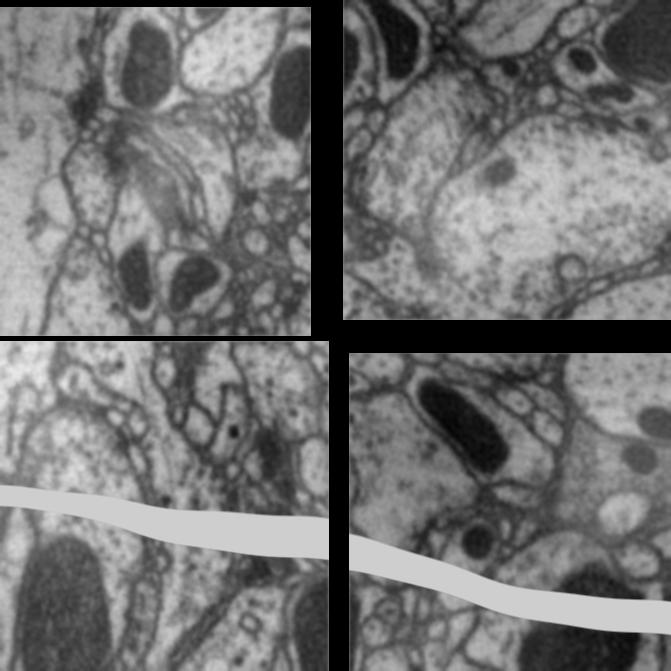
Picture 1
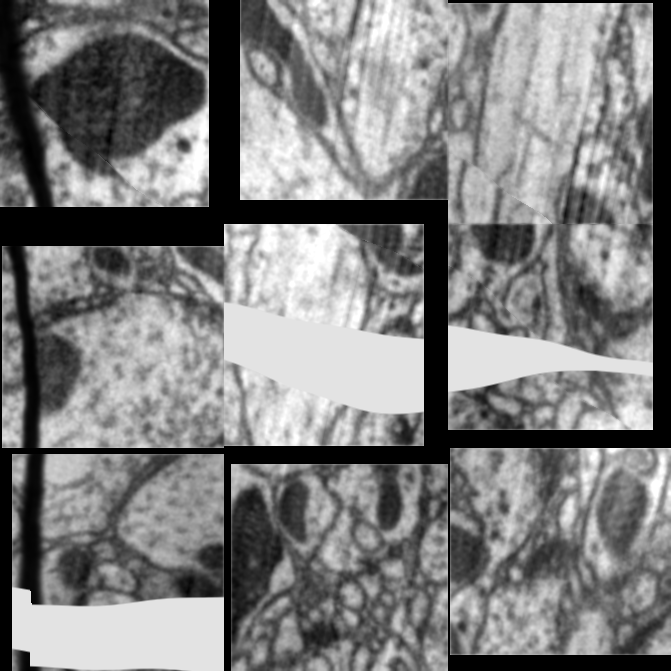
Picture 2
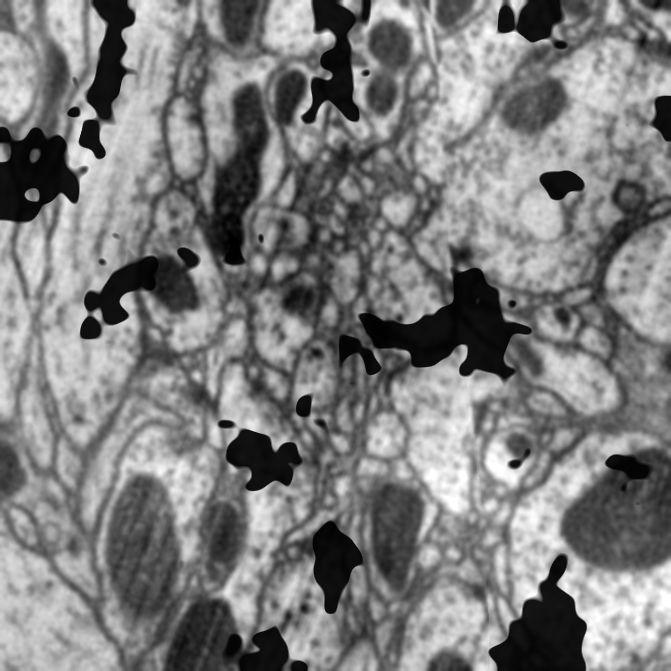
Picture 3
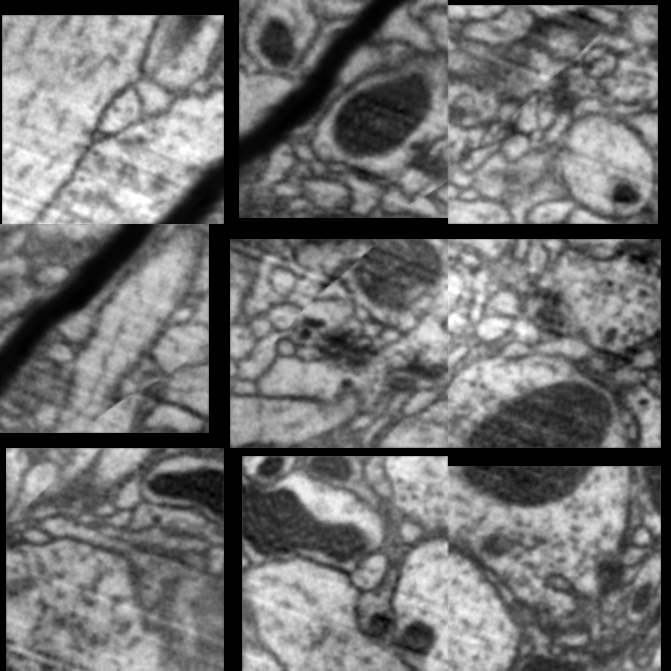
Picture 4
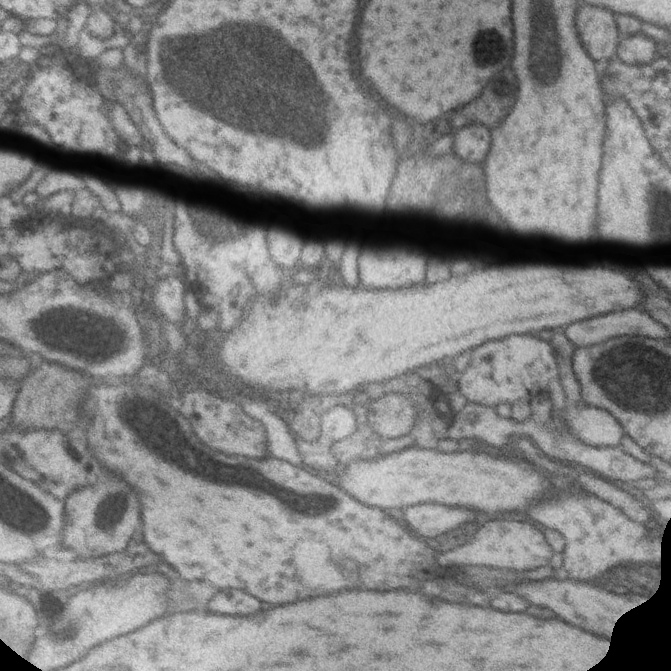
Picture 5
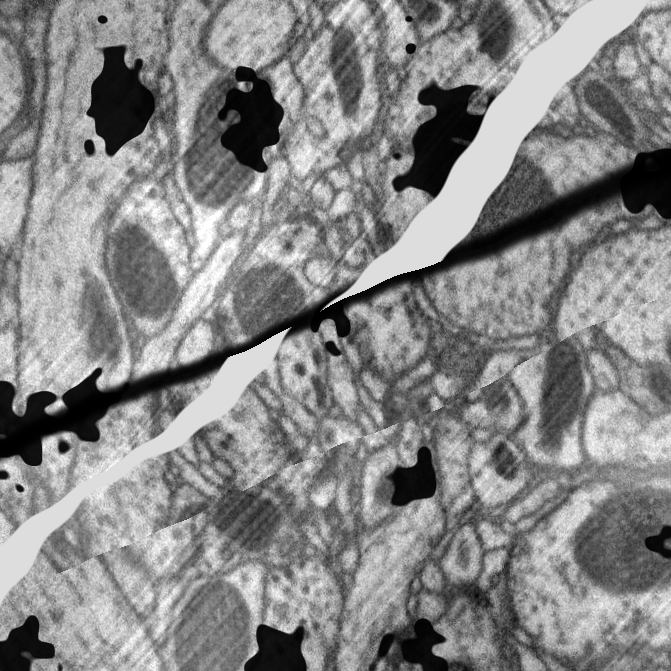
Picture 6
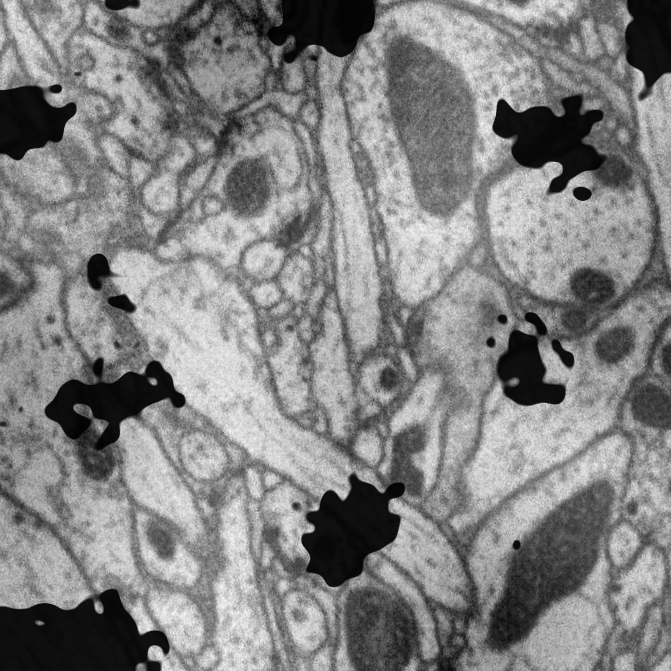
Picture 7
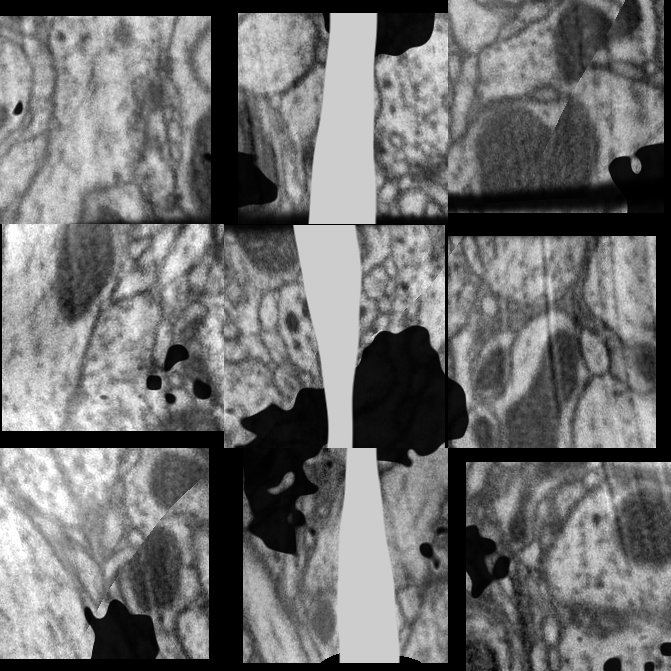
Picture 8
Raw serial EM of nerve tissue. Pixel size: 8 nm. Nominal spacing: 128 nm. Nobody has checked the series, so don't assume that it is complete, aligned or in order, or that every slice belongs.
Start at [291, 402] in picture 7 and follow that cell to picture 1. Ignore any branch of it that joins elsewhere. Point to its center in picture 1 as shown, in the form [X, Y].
[318, 466]

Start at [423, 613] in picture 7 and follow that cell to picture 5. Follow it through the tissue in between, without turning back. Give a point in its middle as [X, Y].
[592, 330]

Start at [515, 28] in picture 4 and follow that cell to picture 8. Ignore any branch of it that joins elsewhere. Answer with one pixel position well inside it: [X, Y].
[46, 67]

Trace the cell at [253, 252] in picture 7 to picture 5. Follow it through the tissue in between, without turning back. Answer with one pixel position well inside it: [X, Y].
[287, 244]

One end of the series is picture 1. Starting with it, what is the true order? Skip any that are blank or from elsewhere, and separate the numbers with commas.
1, 3, 2, 6, 8, 4, 5, 7

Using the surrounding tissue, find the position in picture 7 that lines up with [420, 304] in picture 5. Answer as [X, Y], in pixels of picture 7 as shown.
[281, 423]

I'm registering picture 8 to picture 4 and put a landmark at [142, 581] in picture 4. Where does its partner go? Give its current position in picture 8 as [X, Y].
[608, 576]

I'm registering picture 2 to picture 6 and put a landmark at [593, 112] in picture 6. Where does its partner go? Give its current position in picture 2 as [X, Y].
[121, 279]

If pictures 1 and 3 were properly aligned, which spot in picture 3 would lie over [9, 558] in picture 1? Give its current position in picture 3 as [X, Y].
[86, 486]

